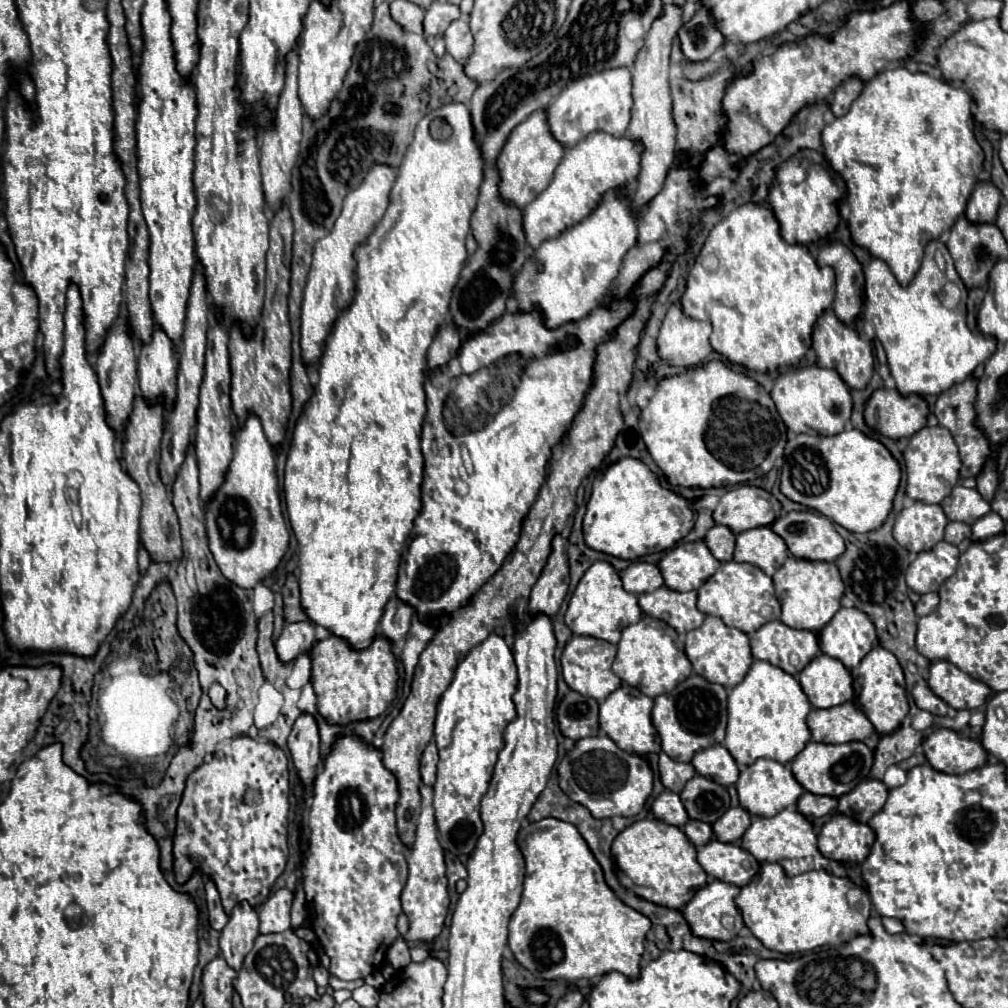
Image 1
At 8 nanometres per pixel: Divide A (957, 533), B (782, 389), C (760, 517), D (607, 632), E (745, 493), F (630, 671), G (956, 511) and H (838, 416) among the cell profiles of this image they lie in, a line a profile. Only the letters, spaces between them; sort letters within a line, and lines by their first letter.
A
B H
C E
D
F
G

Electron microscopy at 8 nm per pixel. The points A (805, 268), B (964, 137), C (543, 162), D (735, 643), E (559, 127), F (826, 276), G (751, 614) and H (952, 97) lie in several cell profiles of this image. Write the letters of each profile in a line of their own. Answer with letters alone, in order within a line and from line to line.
A F
B H
C
D
E
G

